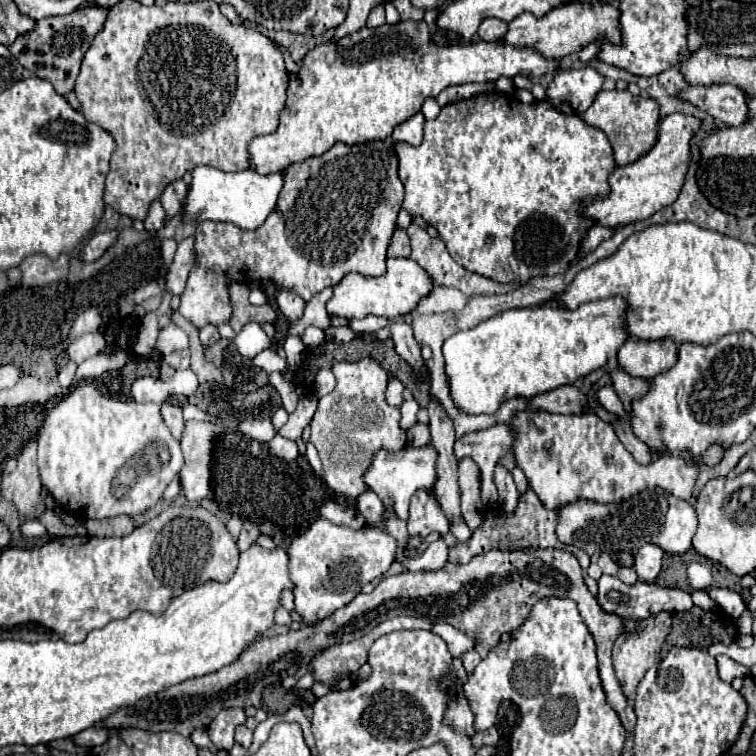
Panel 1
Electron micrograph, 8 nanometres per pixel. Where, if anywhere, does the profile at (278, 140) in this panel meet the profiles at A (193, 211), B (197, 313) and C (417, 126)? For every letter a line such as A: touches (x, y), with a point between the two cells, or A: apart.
A: touches (263, 174)
B: touches (332, 146)
C: touches (403, 122)

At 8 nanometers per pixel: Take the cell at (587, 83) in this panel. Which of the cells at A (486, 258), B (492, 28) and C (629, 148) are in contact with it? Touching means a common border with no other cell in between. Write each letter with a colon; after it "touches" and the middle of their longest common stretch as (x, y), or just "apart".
A: touches (549, 102)
B: apart
C: touches (591, 101)

